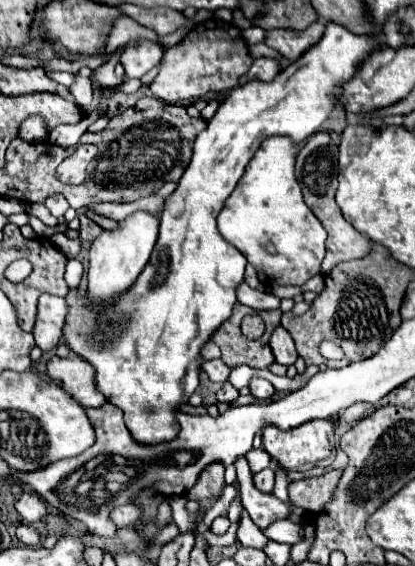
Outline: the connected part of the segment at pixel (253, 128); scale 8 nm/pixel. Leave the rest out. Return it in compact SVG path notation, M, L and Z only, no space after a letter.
M329 21L321 41L309 47L297 61L283 67L273 81L261 83L255 79L229 91L219 103L213 119L207 121L205 131L195 137L191 163L187 165L177 189L165 201L165 209L159 219L159 239L151 253L149 265L143 269L129 293L121 295L113 305L107 305L103 311L99 311L99 307L89 305L87 295L81 295L79 289L73 293L69 291L69 315L63 329L65 343L95 367L99 391L109 403L125 411L125 425L139 443L161 443L177 437L179 425L173 413L177 405L189 401L189 395L199 385L199 349L205 341L209 341L211 333L221 325L221 321L231 317L231 309L237 303L235 287L243 281L247 259L217 231L215 219L223 209L223 203L233 193L249 161L265 139L287 135L293 143L303 143L307 137L317 133L333 113L341 95L341 85L351 81L357 73L357 67L361 67L361 63L379 49L379 35L355 35L343 25Z

